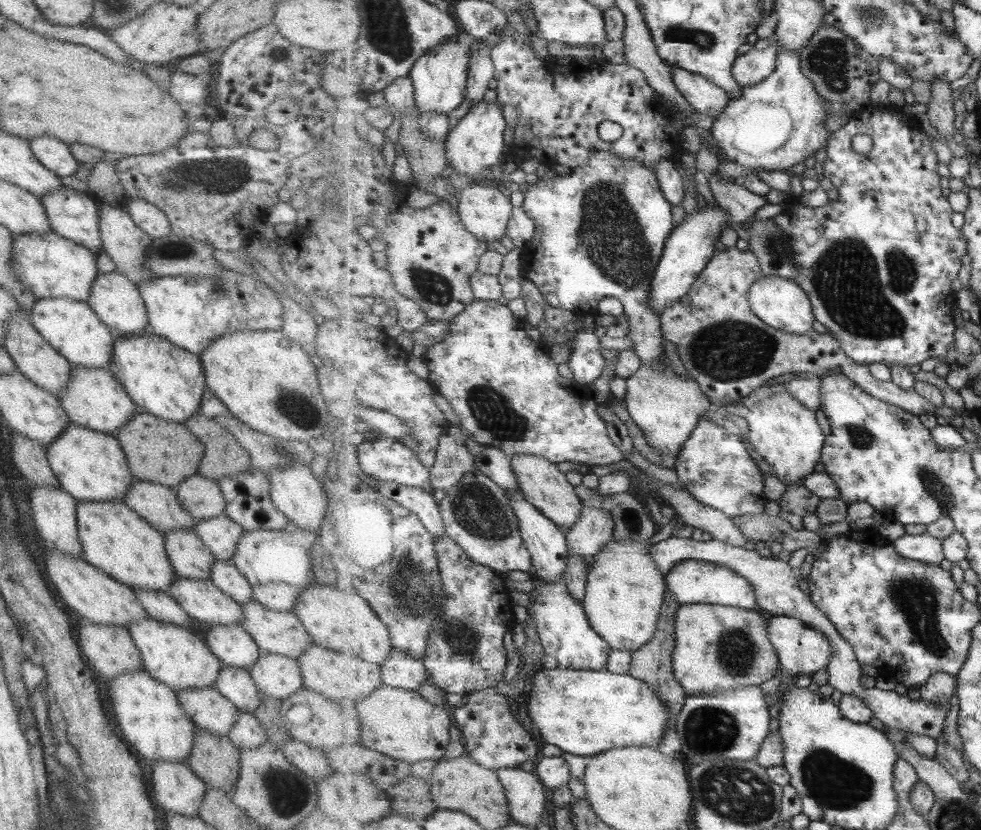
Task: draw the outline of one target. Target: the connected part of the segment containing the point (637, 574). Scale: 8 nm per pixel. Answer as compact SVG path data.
M614 540L593 560L593 569L588 572L588 588L583 600L587 617L593 628L615 650L639 650L649 643L658 630L658 622L666 600L668 589L666 574L658 568L653 557L650 556L652 546L648 541L637 540Z

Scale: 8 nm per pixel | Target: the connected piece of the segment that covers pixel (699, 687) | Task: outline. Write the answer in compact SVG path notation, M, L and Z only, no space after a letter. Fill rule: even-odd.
M713 604L681 605L675 618L674 674L690 696L713 695L741 686L762 686L777 670L783 671L780 658L767 631L767 618L757 611Z

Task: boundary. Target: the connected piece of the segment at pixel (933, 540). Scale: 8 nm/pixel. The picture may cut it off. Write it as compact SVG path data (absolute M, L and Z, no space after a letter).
M927 532L923 534L904 534L894 542L895 549L903 557L919 560L925 564L939 564L946 560L944 540L940 540Z

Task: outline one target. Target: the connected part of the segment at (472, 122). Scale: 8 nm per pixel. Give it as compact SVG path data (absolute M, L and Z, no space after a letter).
M481 101L473 104L471 110L453 127L447 140L447 160L454 172L473 176L489 170L495 164L501 164L503 155L506 152L505 130L507 120L503 116L505 109L503 104Z

